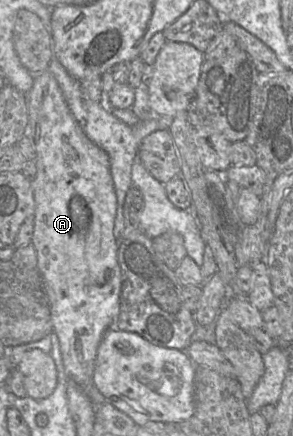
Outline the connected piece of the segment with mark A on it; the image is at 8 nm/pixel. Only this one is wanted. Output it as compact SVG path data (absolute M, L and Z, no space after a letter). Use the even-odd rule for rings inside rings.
M52 72L35 76L27 93L27 103L30 139L35 146L37 167L37 174L31 181L35 200L31 245L36 250L38 268L49 299L53 333L58 338L65 373L86 393L92 385L99 344L105 332L114 327L120 311L121 270L117 258L118 240L114 236L117 197L109 155L84 133Z

